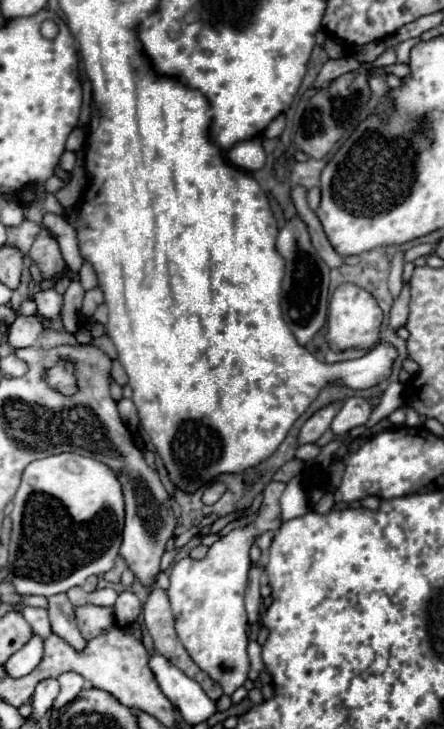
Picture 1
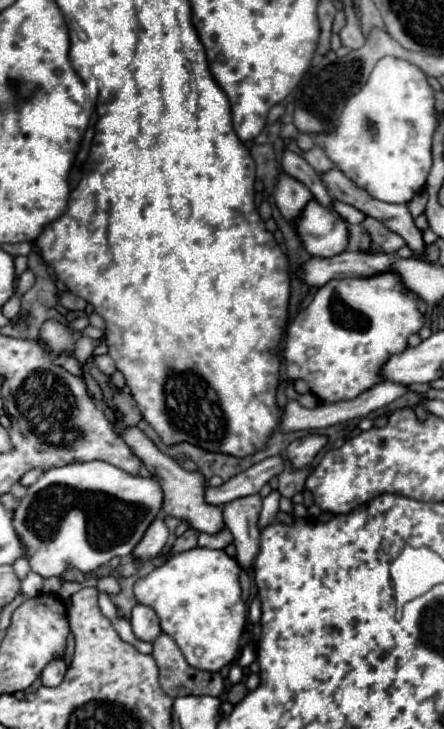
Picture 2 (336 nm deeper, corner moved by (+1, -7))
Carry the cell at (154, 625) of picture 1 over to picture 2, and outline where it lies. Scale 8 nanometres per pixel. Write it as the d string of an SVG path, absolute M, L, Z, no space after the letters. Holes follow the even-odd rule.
M161 632L153 640L153 658L159 666L159 682L171 698L187 694L219 696L223 692L223 676L191 668L171 636Z

